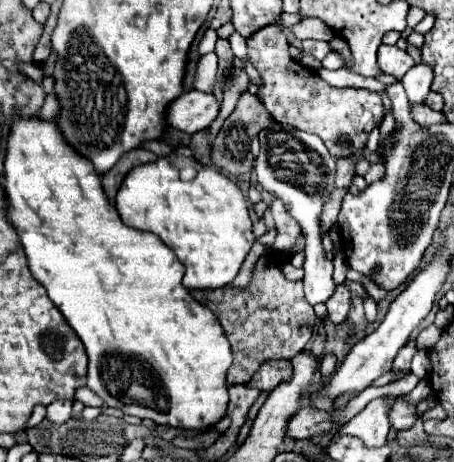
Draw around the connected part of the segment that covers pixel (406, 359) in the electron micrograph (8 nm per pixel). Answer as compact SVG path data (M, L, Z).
M409 338L409 342L399 350L399 354L397 354L395 362L393 362L393 370L399 372L399 374L407 374L409 366L411 366L411 358L413 358L415 352L417 352L415 338Z

